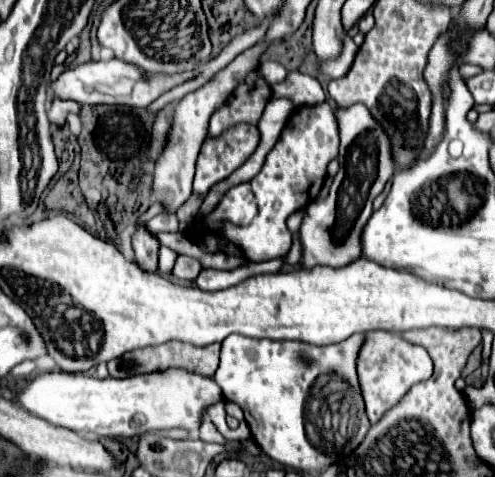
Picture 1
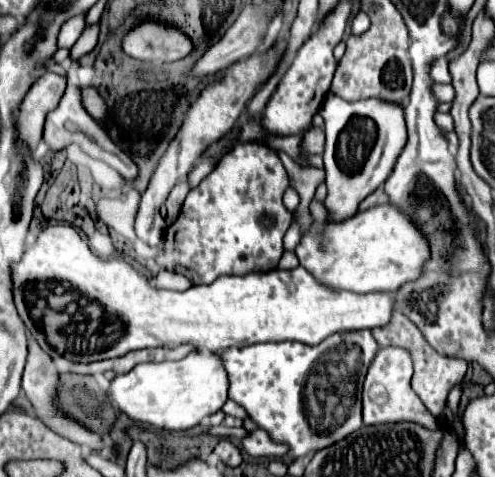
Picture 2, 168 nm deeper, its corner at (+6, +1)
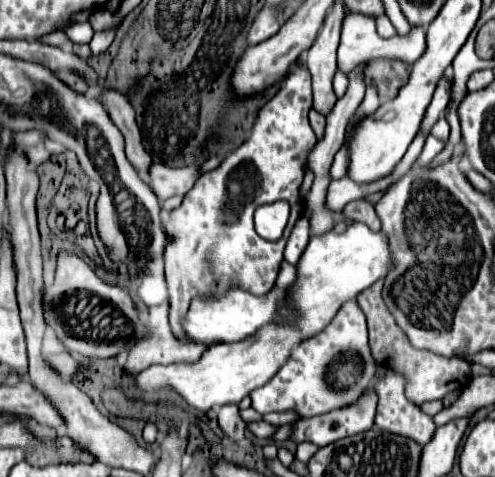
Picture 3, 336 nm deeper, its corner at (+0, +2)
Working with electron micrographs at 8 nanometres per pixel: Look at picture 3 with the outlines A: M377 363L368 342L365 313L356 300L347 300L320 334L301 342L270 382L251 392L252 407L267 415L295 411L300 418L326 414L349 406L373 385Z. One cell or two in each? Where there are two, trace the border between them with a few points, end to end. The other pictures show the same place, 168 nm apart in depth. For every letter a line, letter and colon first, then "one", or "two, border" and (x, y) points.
A: one

